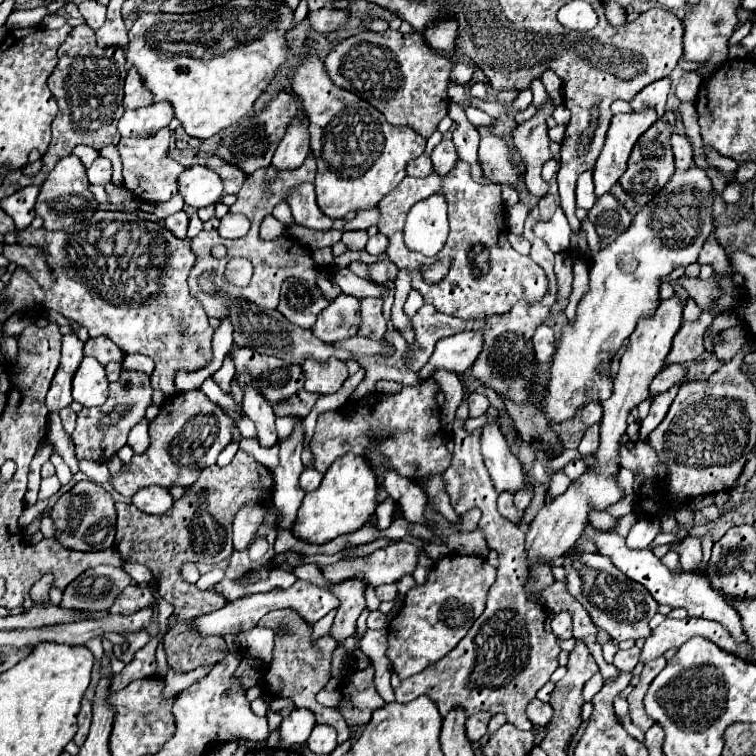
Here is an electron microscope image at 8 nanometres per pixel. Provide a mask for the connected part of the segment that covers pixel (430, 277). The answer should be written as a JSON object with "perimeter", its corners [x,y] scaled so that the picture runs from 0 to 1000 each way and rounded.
{"perimeter":[[[586,341],[586,344],[578,344],[578,347],[570,349],[570,352],[560,352],[560,357],[557,357],[560,373],[567,373],[567,376],[583,373],[583,370],[591,365],[594,352],[597,352],[597,341]]]}

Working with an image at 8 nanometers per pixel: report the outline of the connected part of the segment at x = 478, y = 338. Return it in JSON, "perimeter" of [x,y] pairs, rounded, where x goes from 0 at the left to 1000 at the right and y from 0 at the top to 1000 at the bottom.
{"perimeter":[[[610,439],[581,450],[575,458],[575,468],[557,487],[554,497],[567,500],[573,489],[589,487],[594,492],[615,492],[636,468],[639,442],[636,439]]]}

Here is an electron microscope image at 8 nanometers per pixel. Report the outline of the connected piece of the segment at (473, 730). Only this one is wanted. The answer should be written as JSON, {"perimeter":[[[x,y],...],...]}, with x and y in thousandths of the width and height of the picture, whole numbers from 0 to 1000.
{"perimeter":[[[631,942],[631,944],[626,944],[626,950],[618,950],[618,955],[615,955],[615,974],[623,981],[631,981],[636,974],[644,971],[647,952],[649,952],[647,942]]]}

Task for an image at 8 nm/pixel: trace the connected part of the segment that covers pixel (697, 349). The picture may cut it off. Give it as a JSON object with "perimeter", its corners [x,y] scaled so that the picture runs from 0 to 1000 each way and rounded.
{"perimeter":[[[930,413],[922,426],[903,426],[890,447],[888,466],[880,474],[880,484],[922,476],[930,468],[930,442],[940,431],[940,426],[940,413]]]}

